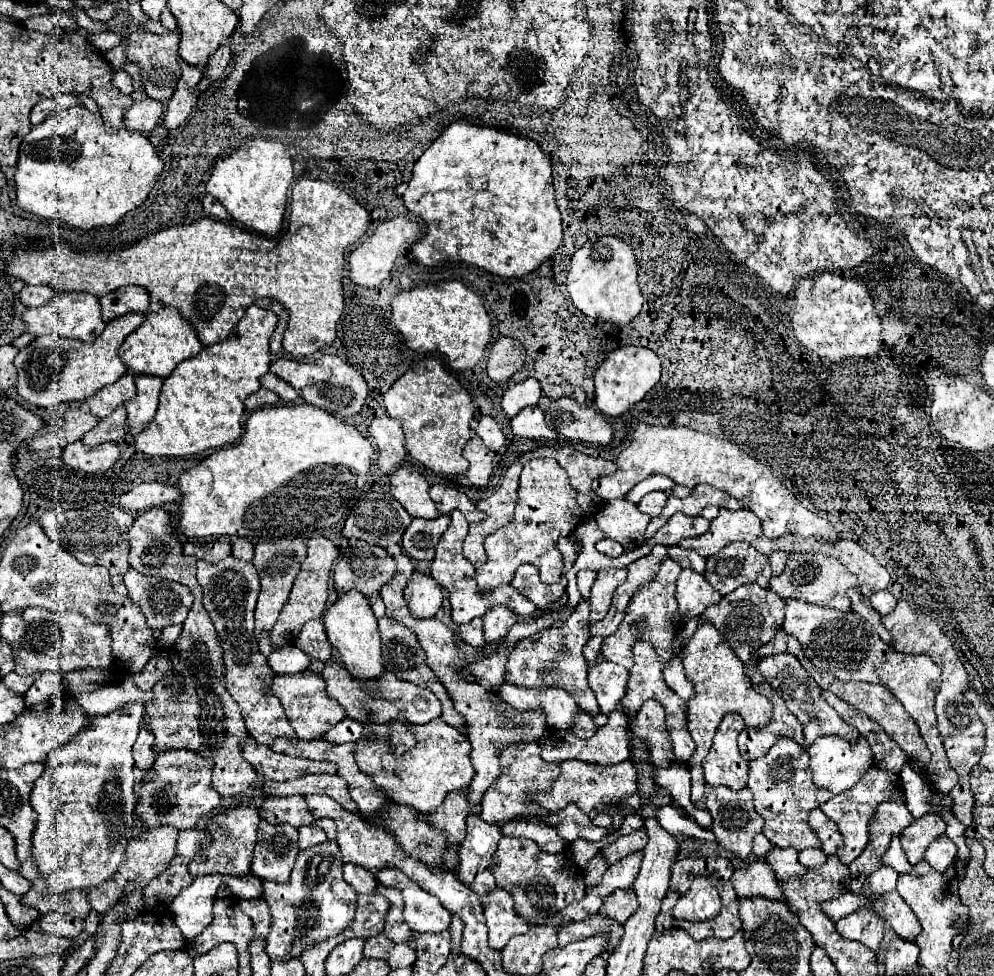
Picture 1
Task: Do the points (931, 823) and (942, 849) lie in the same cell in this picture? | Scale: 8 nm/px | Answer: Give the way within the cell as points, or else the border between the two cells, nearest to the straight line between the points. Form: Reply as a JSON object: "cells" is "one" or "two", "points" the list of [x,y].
{"cells":"two","points":[[924,861],[925,852],[929,849],[929,846],[933,842],[936,842],[938,839],[940,839],[941,836],[946,835]]}

